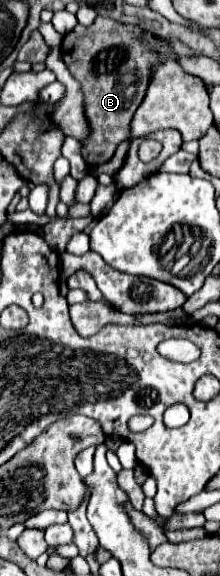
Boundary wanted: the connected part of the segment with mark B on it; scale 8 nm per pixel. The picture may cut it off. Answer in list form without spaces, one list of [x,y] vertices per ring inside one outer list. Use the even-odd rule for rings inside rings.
[[[97,16],[93,26],[77,24],[63,36],[63,62],[81,84],[83,92],[89,136],[81,140],[81,154],[89,170],[109,162],[117,144],[127,138],[129,122],[147,90],[149,68],[157,56],[143,48],[143,44],[139,42],[139,34],[135,32],[141,32],[141,28],[135,24],[119,24],[111,18]]]

